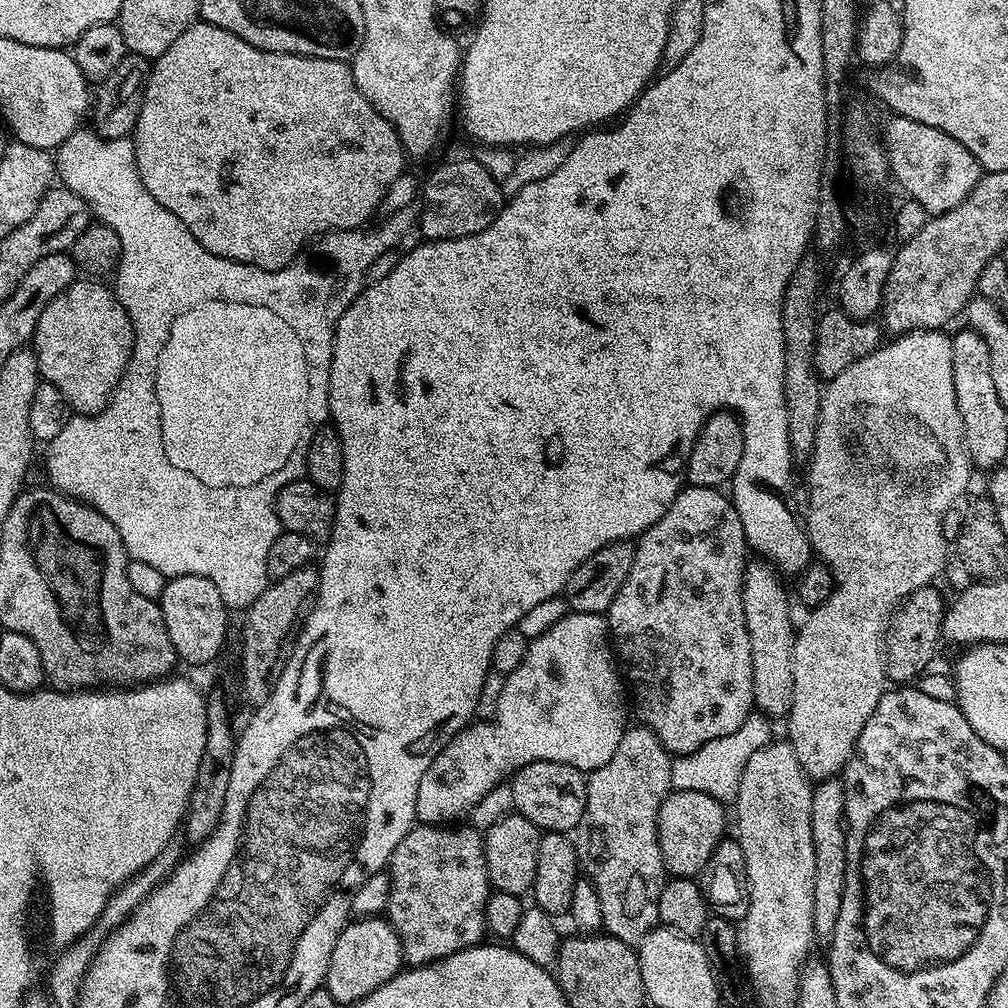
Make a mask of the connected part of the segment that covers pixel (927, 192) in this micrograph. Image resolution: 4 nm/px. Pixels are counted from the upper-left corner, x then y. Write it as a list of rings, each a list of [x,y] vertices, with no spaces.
[[[891,115],[885,128],[882,128],[882,143],[888,158],[889,173],[905,191],[904,194],[920,206],[925,207],[929,217],[941,216],[960,205],[969,196],[970,190],[980,181],[983,169],[977,159],[956,138],[945,131],[937,130],[926,123],[914,122],[905,116]]]

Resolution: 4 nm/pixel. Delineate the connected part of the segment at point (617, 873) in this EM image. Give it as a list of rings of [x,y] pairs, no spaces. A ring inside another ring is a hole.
[[[643,726],[625,727],[622,742],[614,750],[606,766],[598,766],[587,773],[586,806],[582,810],[580,824],[574,830],[576,859],[583,875],[598,890],[598,903],[602,905],[603,931],[609,936],[633,946],[639,945],[647,932],[657,927],[658,898],[664,889],[666,873],[658,846],[658,810],[668,793],[673,791],[671,768],[673,757],[658,742],[650,729]]]

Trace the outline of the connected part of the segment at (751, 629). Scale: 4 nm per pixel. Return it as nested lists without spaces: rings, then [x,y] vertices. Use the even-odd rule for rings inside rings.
[[[763,558],[747,561],[742,582],[742,614],[746,618],[746,630],[750,634],[752,655],[752,703],[768,718],[787,717],[794,698],[794,674],[792,673],[792,647],[796,641],[792,608],[784,593],[781,573]]]

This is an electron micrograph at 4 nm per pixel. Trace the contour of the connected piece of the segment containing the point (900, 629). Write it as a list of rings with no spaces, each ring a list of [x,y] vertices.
[[[936,586],[919,588],[913,596],[907,597],[891,617],[884,645],[884,667],[889,681],[904,686],[929,671],[936,643],[941,643],[940,627],[944,621],[946,599]]]

